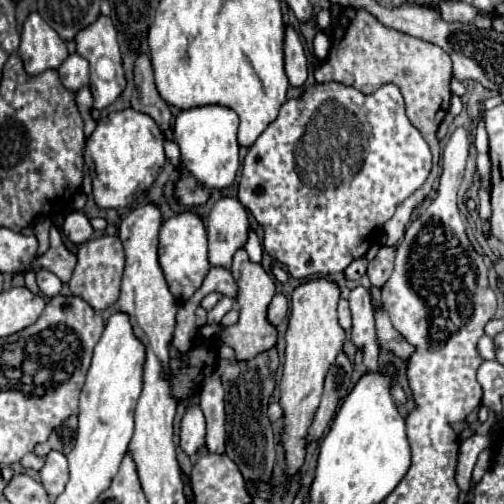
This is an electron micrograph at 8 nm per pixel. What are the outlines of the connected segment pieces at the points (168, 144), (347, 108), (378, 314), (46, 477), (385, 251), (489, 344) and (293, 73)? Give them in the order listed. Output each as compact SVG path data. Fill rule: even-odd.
M165 139L165 155L167 155L167 159L175 165L175 167L179 167L181 165L181 157L179 157L179 147L177 147L177 143L175 141L169 141L169 139Z
M317 83L309 89L305 89L301 93L301 97L293 97L287 99L285 105L279 111L279 117L273 125L269 125L269 129L265 129L265 133L255 141L255 145L249 149L245 161L243 161L243 175L239 181L239 193L237 199L253 213L255 221L263 227L263 249L279 263L283 263L289 271L289 275L293 279L309 279L313 275L329 275L329 273L339 273L345 271L345 267L363 257L367 253L367 249L371 245L375 245L379 241L379 237L383 235L383 225L389 217L393 217L397 205L407 199L413 191L417 191L429 171L431 171L431 151L429 145L425 143L425 139L421 137L421 133L417 133L417 129L413 129L411 121L405 117L405 103L401 97L401 91L393 85L381 85L373 95L365 95L365 115L359 115L359 91L345 87L341 83Z
M383 309L375 311L375 321L377 321L377 345L385 351L391 351L395 357L407 359L409 353L413 353L413 345L409 345L405 337L401 337L401 333L397 333L391 327L391 321Z
M49 451L49 455L45 457L45 465L39 471L39 475L41 475L41 485L45 487L45 491L51 497L57 497L69 481L67 457L59 451Z
M383 245L379 255L373 261L369 261L369 267L367 267L371 287L381 289L387 283L389 273L393 271L393 261L395 261L395 249L389 249L387 245Z
M483 335L483 337L479 339L479 343L477 343L477 351L479 351L479 355L481 355L483 359L495 359L495 357L493 357L493 339L487 337L487 335Z
M285 27L285 71L289 77L289 83L293 87L301 87L307 79L307 57L303 43L299 39L299 33L293 27Z

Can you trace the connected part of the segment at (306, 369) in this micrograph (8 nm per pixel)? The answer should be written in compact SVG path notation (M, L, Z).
M325 279L307 281L299 285L291 295L291 317L285 333L287 349L285 349L283 377L279 385L279 391L281 391L279 405L283 409L281 445L285 449L287 479L295 477L305 461L307 431L321 403L325 375L345 343L345 331L337 323L337 301L339 301L339 287Z

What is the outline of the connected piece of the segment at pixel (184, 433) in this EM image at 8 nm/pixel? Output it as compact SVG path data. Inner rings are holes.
M187 405L185 415L181 419L181 449L187 455L195 455L199 447L205 443L205 415L199 405Z

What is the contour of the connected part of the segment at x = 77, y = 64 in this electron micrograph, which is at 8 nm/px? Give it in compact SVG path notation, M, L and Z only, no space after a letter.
M77 53L69 55L57 71L59 71L59 79L63 87L73 93L77 93L81 87L89 83L89 63Z

